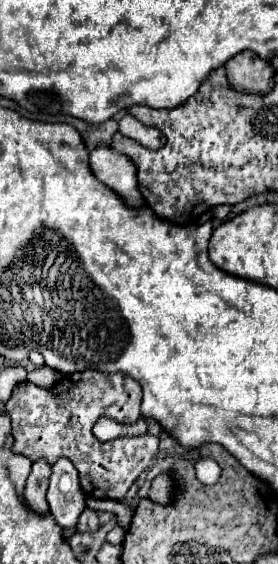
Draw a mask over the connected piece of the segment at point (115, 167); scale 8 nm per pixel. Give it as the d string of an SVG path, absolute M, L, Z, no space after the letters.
M108 146L96 148L90 152L90 168L100 178L100 182L124 196L128 204L142 204L136 182L136 168L132 160L128 160L128 156L112 152Z

